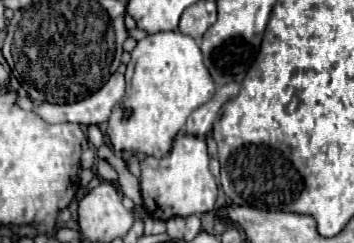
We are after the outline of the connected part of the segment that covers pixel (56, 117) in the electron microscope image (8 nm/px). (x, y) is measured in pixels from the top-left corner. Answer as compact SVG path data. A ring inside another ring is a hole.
M113 73L109 81L89 95L87 99L81 99L71 105L51 105L41 103L35 107L35 111L47 121L47 123L79 123L79 125L101 125L109 119L111 109L121 101L125 95L125 79L121 73Z

